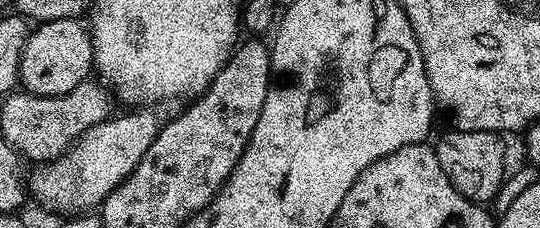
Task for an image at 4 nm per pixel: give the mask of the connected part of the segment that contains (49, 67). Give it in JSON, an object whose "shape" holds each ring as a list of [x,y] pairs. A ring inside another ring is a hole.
{"shape":[[[62,18],[38,23],[28,33],[19,65],[19,82],[26,93],[61,96],[73,92],[77,84],[88,81],[95,64],[95,53],[90,29],[81,23],[79,18]]]}

